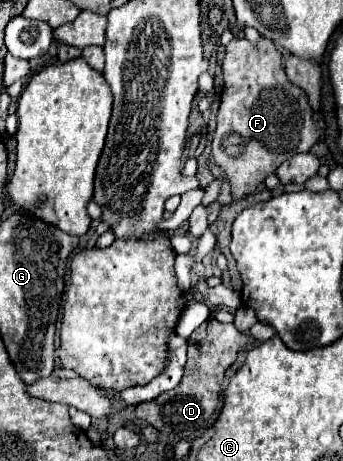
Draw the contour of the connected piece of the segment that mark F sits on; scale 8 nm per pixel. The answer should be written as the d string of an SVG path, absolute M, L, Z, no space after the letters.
M261 37L257 43L233 39L222 62L223 89L217 115L217 129L211 143L215 163L227 173L233 199L253 193L275 169L297 153L307 153L319 139L307 95L289 83L281 53L275 43Z

